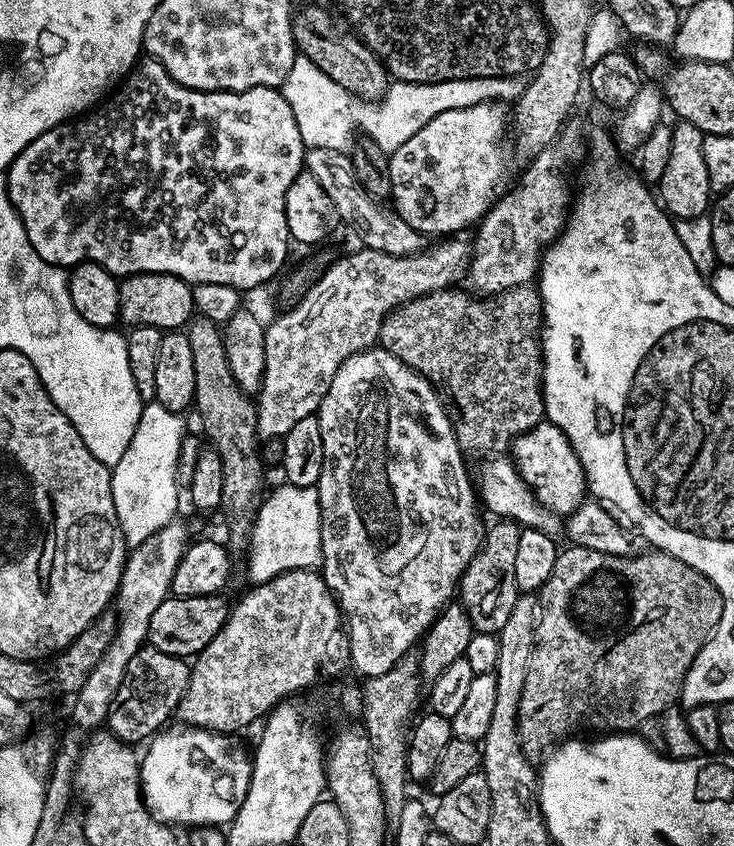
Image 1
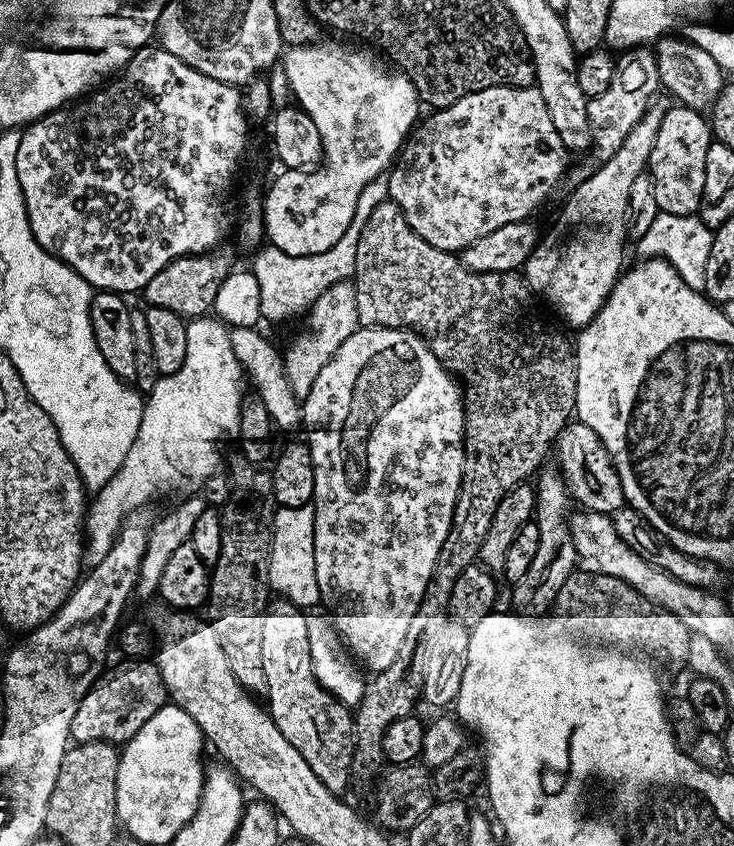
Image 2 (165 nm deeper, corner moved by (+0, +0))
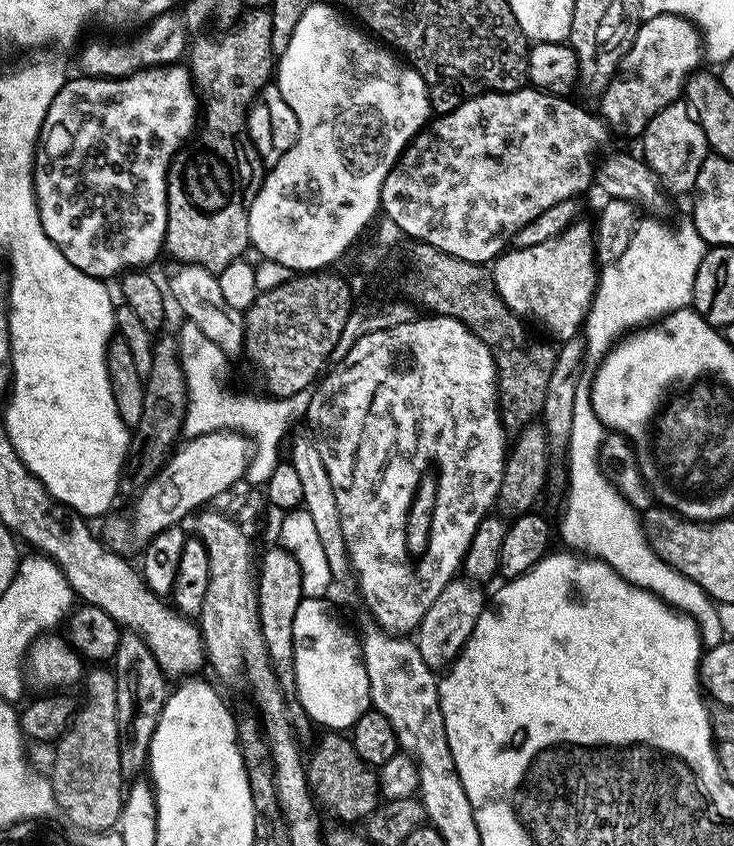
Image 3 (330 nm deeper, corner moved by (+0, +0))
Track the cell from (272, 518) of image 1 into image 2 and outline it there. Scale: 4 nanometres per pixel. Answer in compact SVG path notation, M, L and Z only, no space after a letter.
M303 504L297 508L277 507L276 516L272 519L272 553L268 563L268 586L273 593L285 596L289 605L300 610L317 607L320 604L318 578L314 574L314 514L312 504Z

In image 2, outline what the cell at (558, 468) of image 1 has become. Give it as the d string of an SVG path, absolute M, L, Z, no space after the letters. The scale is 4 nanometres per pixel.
M570 422L556 437L554 445L554 460L558 465L558 471L563 477L564 484L568 488L568 495L581 509L590 512L616 513L619 508L625 507L622 482L616 473L614 462L606 450L606 446L590 430L590 426L579 422Z

